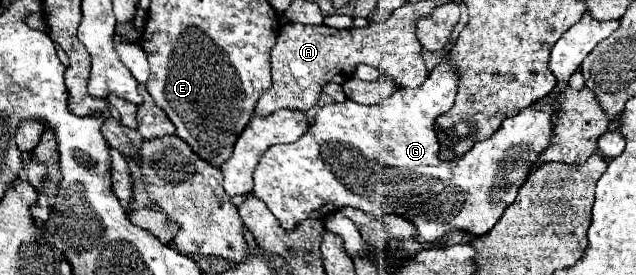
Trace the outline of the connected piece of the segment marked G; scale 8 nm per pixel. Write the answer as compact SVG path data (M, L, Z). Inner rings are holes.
M441 60L421 88L399 88L377 106L363 106L353 100L325 104L317 112L317 118L307 134L293 144L271 146L263 154L259 166L255 168L253 194L267 204L285 230L291 230L301 220L323 220L327 214L351 206L377 218L391 212L407 216L417 226L415 240L419 242L439 240L445 232L455 228L467 230L473 236L487 234L497 224L505 208L513 204L517 190L529 176L529 164L535 162L539 152L547 146L555 108L545 96L545 100L539 100L537 106L529 106L517 116L507 118L491 138L475 142L475 146L463 158L457 158L457 162L441 162L437 158L439 142L435 134L435 118L453 106L457 90L455 74L457 70L453 70L449 62Z

